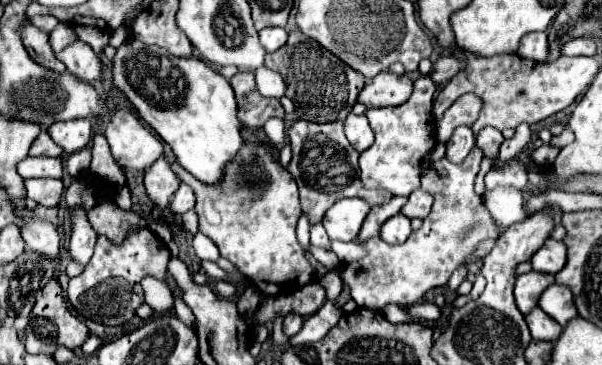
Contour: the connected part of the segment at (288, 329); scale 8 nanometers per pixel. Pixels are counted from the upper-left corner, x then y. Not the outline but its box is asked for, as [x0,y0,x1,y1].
[283,313,305,337]

